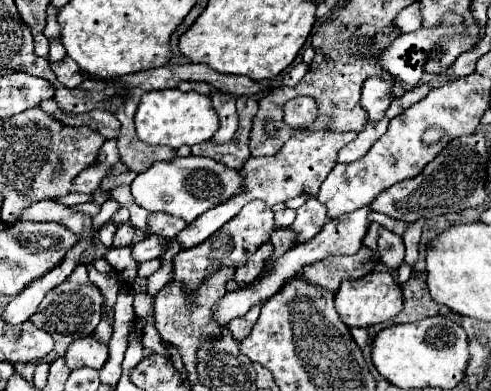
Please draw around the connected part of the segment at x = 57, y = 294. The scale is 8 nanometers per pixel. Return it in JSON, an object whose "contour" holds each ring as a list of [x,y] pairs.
{"contour":[[[79,264],[79,266],[71,272],[71,276],[65,280],[65,284],[53,288],[53,292],[49,292],[49,294],[43,298],[43,302],[41,302],[39,310],[37,310],[37,314],[33,314],[33,318],[31,318],[31,322],[33,322],[37,328],[49,332],[51,338],[53,338],[53,342],[55,342],[55,348],[53,348],[45,358],[41,358],[41,360],[53,362],[55,358],[59,358],[59,356],[65,354],[67,346],[69,346],[73,340],[85,338],[85,336],[93,334],[93,330],[97,328],[97,324],[99,324],[99,320],[101,320],[101,306],[103,306],[103,296],[101,296],[101,292],[99,292],[99,288],[89,282],[89,278],[87,278],[87,268],[85,268],[83,264]]]}

